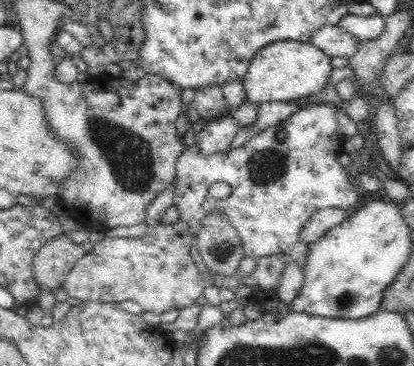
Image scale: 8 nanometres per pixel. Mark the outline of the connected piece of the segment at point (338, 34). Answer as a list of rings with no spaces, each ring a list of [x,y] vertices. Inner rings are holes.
[[[325,24],[312,32],[310,41],[331,58],[335,56],[348,58],[357,52],[361,40],[343,30],[338,24],[335,26]]]

